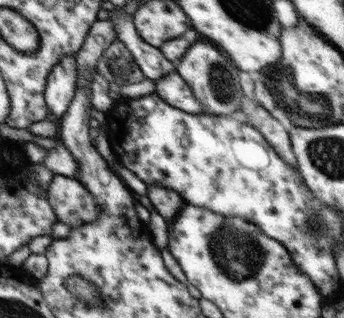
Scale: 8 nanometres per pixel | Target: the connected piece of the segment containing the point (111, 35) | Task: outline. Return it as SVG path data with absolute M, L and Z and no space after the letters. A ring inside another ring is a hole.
M110 19L92 23L82 48L74 55L77 74L79 70L96 72L97 62L103 56L103 52L117 39L115 24Z

